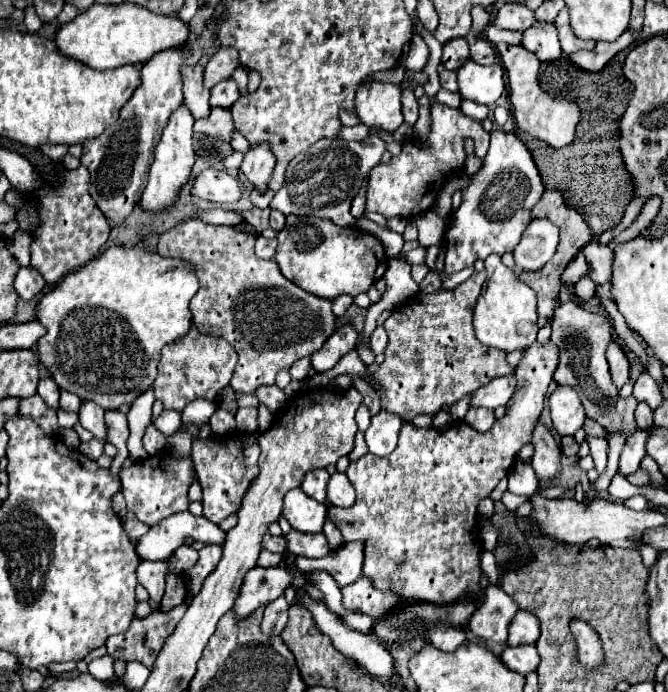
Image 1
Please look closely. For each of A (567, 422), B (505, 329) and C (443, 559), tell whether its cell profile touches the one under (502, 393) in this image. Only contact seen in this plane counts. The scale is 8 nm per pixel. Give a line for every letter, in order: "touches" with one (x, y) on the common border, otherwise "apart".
A: apart
B: apart
C: touches (514, 391)

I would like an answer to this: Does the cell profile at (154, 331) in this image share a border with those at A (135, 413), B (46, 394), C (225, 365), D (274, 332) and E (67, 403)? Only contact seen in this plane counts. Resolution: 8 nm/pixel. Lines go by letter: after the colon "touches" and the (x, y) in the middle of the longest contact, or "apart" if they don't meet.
A: touches (141, 394)
B: touches (56, 383)
C: touches (163, 348)
D: touches (192, 272)
E: touches (73, 393)

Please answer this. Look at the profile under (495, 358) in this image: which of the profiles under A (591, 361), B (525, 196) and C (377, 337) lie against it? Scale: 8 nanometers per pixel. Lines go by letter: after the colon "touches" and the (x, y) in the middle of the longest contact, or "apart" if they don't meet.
A: apart
B: touches (430, 293)
C: touches (387, 336)

